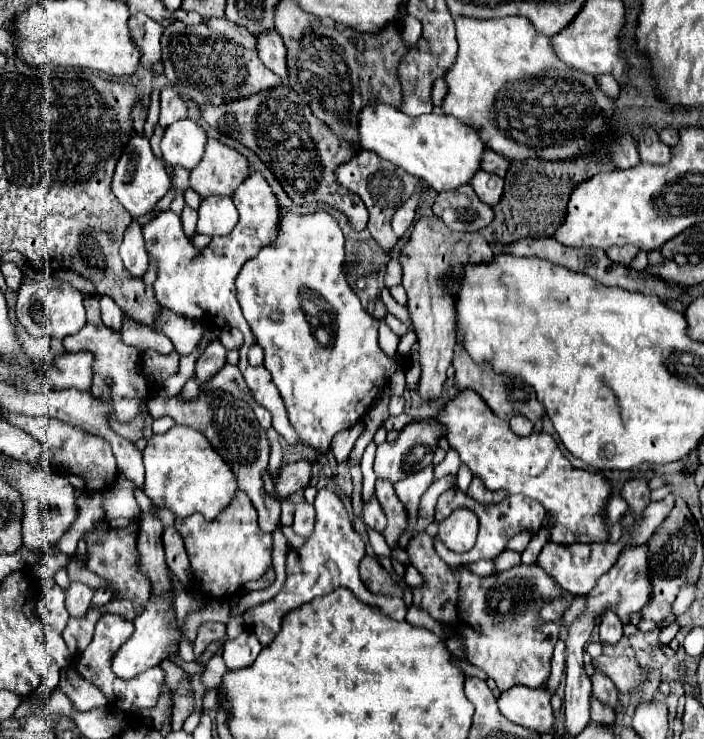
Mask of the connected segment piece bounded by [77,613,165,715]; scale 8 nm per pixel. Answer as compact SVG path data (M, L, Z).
M111 613L101 615L101 619L99 619L97 625L95 625L93 641L91 641L91 645L81 653L77 665L79 665L79 675L81 675L83 679L91 681L93 685L97 685L97 687L105 693L105 697L109 697L109 703L111 703L115 709L119 709L119 711L123 711L123 713L135 715L135 711L139 711L139 709L153 709L153 707L157 705L157 701L159 701L159 697L161 697L163 683L165 683L165 673L163 673L163 669L157 665L157 667L148 669L133 677L133 679L129 679L129 681L123 681L123 679L119 679L119 677L111 671L111 659L113 659L113 655L121 649L121 645L123 645L131 635L133 635L133 623L131 623L131 621L127 621L127 619L119 617L119 615L111 615Z

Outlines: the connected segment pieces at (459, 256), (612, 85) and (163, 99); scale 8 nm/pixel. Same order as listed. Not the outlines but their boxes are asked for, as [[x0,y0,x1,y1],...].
[[399,215,493,401],[596,74,620,99],[159,88,187,127]]

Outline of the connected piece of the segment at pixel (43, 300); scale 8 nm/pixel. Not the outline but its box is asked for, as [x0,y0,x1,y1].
[17,273,85,339]

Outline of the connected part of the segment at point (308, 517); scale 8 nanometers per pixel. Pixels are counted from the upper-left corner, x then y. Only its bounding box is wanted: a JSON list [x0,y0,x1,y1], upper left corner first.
[293,503,315,537]

